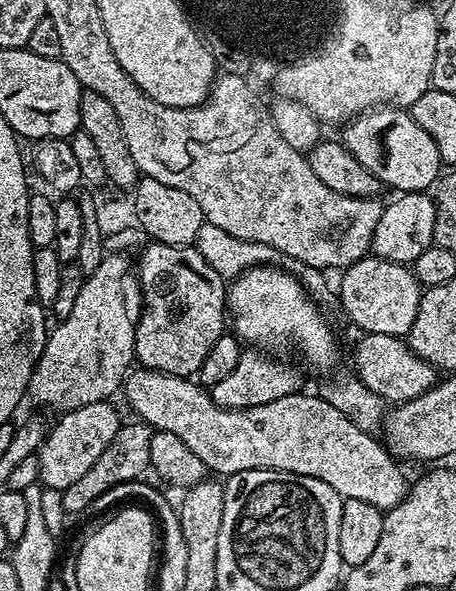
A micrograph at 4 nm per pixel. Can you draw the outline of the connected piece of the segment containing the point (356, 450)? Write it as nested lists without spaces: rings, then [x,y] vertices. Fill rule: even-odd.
[[[146,369],[132,370],[121,391],[127,394],[128,405],[139,414],[136,416],[142,422],[155,431],[168,431],[181,437],[181,441],[185,441],[185,445],[189,445],[189,449],[201,457],[208,472],[216,476],[226,477],[242,471],[265,469],[297,473],[301,477],[317,477],[317,481],[325,481],[325,485],[329,485],[329,489],[333,489],[341,498],[369,501],[369,505],[384,513],[409,494],[409,479],[403,476],[399,468],[402,466],[386,446],[372,432],[357,429],[357,425],[353,425],[353,421],[349,421],[341,409],[329,405],[329,401],[317,393],[296,393],[289,397],[277,397],[277,401],[269,401],[269,405],[230,411],[214,403],[210,394],[194,378]]]

